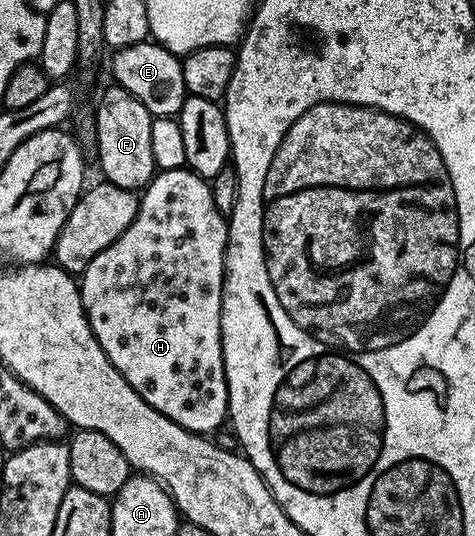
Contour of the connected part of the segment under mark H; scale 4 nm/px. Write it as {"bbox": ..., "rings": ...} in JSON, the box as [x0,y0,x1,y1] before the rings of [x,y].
{"bbox":[79,167,231,434],"rings":[[[188,167],[176,168],[175,170],[167,170],[166,172],[158,171],[153,179],[145,185],[139,196],[137,213],[131,222],[131,226],[127,226],[127,230],[123,230],[123,234],[119,238],[115,238],[115,242],[111,242],[111,246],[107,246],[99,254],[95,254],[95,258],[85,267],[85,271],[80,273],[79,287],[81,289],[81,301],[83,302],[83,310],[87,322],[91,326],[91,330],[95,334],[95,338],[99,342],[99,346],[103,350],[103,354],[107,354],[107,358],[115,366],[115,370],[119,370],[119,374],[123,374],[123,378],[127,378],[129,385],[134,388],[141,397],[143,397],[152,408],[159,410],[159,414],[163,414],[167,418],[171,418],[171,422],[175,422],[179,426],[186,428],[188,432],[198,434],[213,434],[217,427],[225,420],[225,415],[231,412],[229,407],[229,387],[225,381],[225,363],[223,362],[223,350],[221,349],[221,299],[223,298],[223,290],[225,289],[225,247],[229,245],[229,225],[227,223],[226,213],[220,212],[215,206],[215,198],[213,197],[213,189],[210,181],[196,176],[195,173],[189,171]]]}

